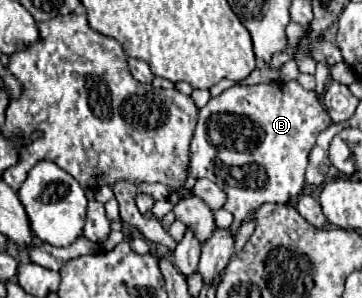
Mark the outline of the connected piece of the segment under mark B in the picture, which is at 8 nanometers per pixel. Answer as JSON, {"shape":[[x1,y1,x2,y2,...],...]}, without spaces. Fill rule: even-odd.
{"shape":[[297,80,291,82,269,82,257,86,231,86,219,96,211,98,201,110,197,128,191,140,187,174,193,178,213,180,225,194,225,210,233,214,231,228,239,228,247,212,257,210,265,202,285,204,289,198,297,196,303,188,303,176,307,168,307,156,315,144,315,136,331,124,321,100,315,92,305,90]]}

